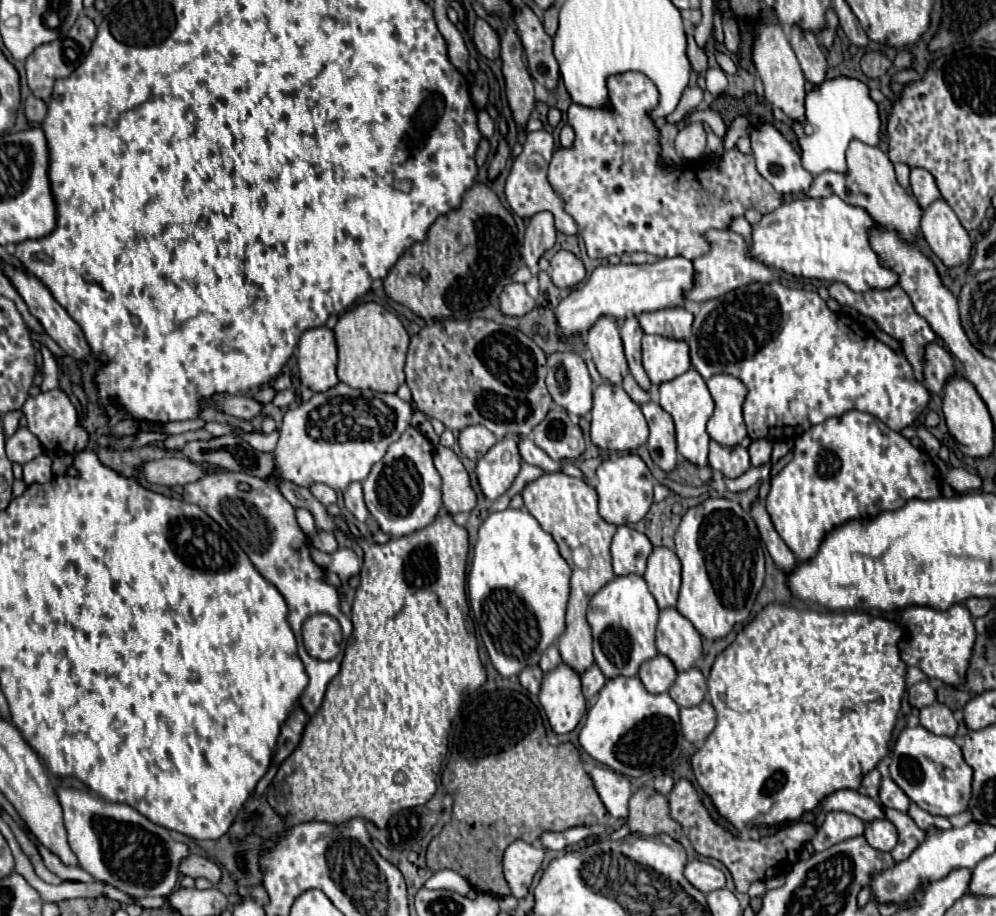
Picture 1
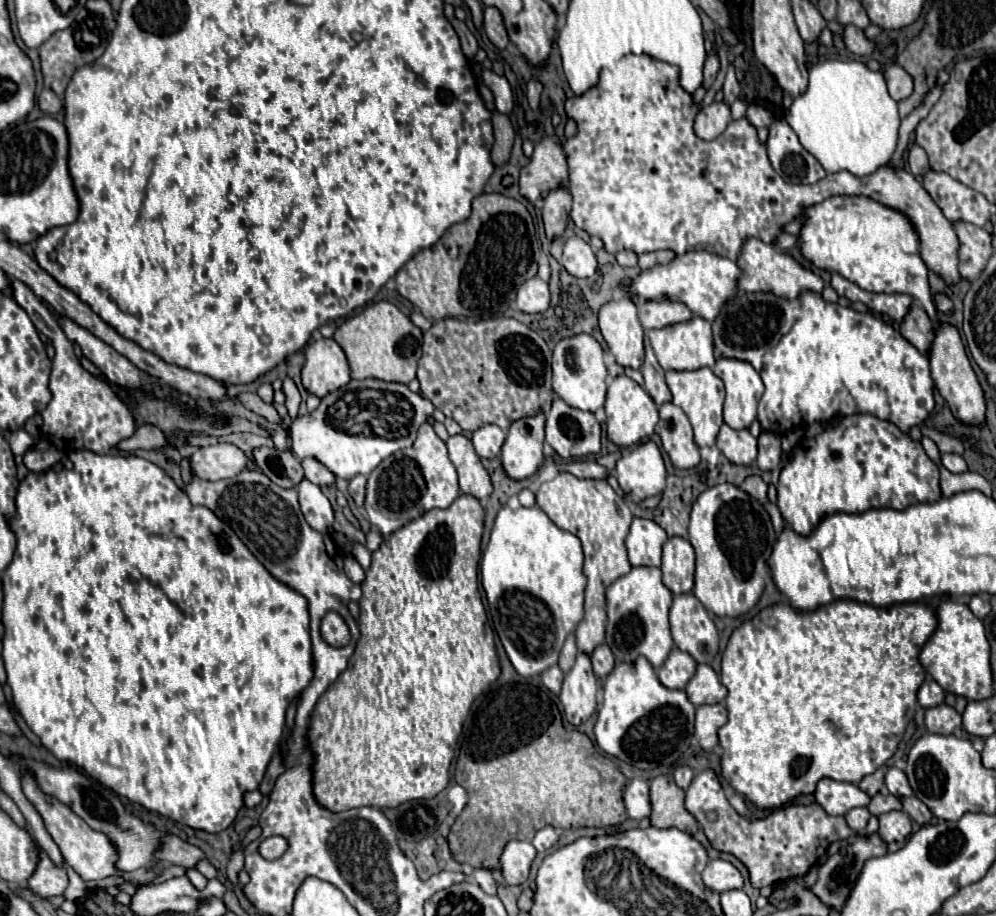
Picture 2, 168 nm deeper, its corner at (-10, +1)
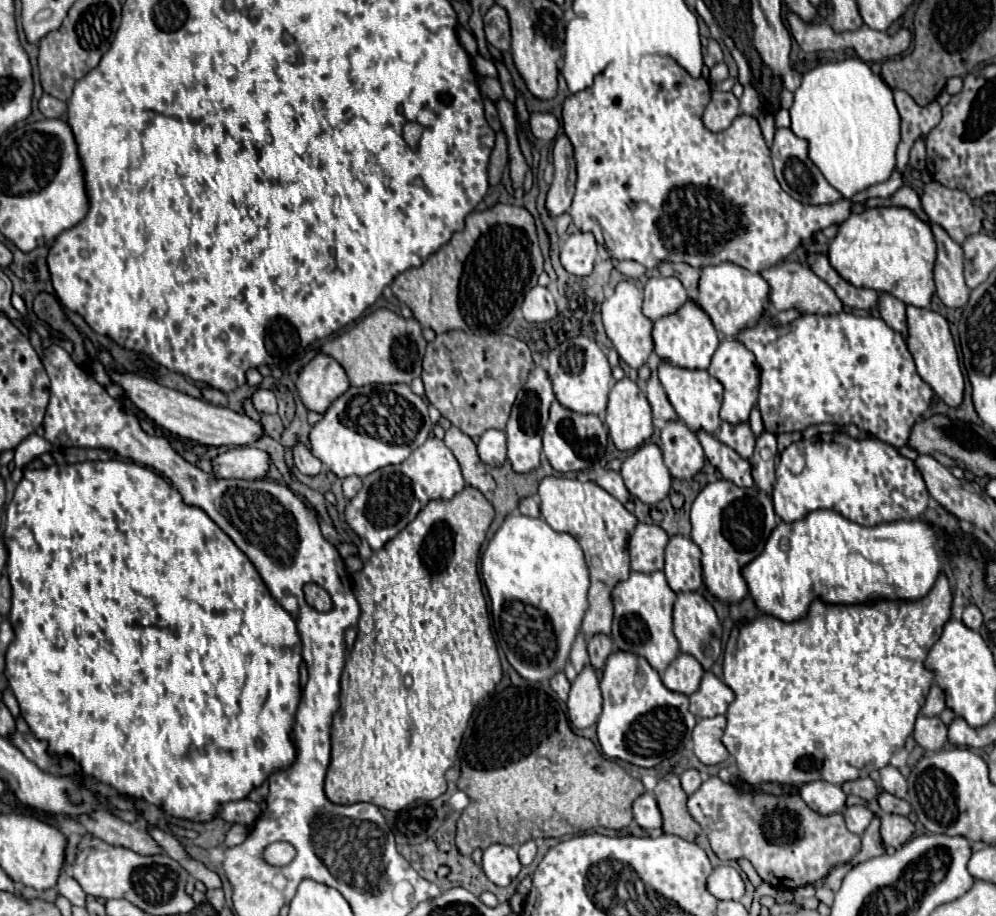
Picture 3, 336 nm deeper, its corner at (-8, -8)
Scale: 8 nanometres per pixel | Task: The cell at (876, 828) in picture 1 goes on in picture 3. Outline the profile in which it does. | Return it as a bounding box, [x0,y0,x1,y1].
[882,813,914,849]

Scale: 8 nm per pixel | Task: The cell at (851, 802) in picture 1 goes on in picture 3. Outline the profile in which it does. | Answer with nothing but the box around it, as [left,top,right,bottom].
[798,781,846,815]

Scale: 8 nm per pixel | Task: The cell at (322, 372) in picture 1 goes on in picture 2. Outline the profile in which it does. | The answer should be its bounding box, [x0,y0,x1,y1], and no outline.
[302,338,350,398]

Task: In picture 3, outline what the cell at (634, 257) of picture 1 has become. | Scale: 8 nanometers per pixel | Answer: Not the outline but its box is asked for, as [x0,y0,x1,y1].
[660,263,700,293]

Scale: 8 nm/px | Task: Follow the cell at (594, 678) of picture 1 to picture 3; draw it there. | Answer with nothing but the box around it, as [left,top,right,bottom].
[588,635,612,669]

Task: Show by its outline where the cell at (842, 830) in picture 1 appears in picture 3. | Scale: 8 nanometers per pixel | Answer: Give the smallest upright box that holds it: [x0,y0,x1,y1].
[844,805,874,835]

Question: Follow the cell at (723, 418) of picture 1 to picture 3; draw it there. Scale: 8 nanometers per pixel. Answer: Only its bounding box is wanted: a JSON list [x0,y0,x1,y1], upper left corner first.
[708,339,760,423]

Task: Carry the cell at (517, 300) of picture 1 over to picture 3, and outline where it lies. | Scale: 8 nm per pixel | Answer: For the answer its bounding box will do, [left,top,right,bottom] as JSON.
[522,285,556,323]

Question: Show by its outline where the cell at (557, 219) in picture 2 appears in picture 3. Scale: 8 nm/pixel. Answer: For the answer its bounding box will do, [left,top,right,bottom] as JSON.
[546,133,576,217]

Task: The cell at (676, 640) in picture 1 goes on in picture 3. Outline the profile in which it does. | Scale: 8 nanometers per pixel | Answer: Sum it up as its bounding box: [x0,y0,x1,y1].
[674,591,722,671]

